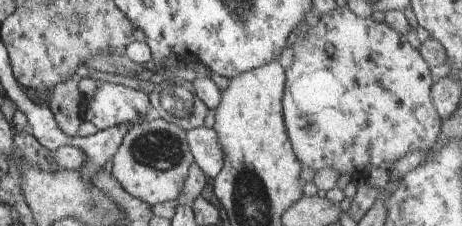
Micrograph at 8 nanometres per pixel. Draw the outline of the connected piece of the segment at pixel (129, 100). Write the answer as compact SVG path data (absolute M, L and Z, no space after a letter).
M101 82L82 108L82 120L91 120L98 131L135 122L139 116L154 113L148 95L141 89L109 82Z

